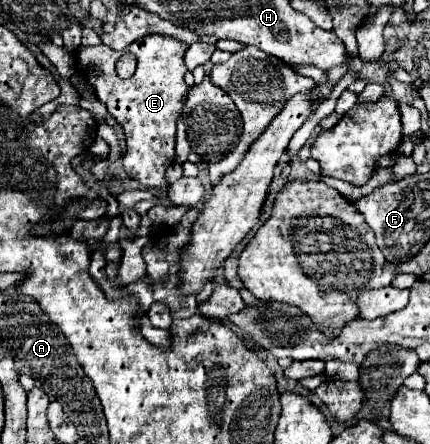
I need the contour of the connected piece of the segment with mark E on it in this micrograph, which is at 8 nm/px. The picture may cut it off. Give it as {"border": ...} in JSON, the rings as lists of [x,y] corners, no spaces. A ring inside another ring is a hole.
{"border":[[[146,35],[124,51],[138,57],[136,73],[130,79],[116,75],[116,61],[122,53],[106,47],[104,43],[92,47],[78,47],[76,63],[84,79],[94,87],[96,97],[108,107],[108,113],[122,125],[126,135],[126,155],[122,157],[124,171],[148,189],[166,189],[166,169],[174,163],[174,137],[176,121],[180,117],[182,99],[188,93],[184,75],[188,73],[184,53],[188,45],[166,35]]]}

